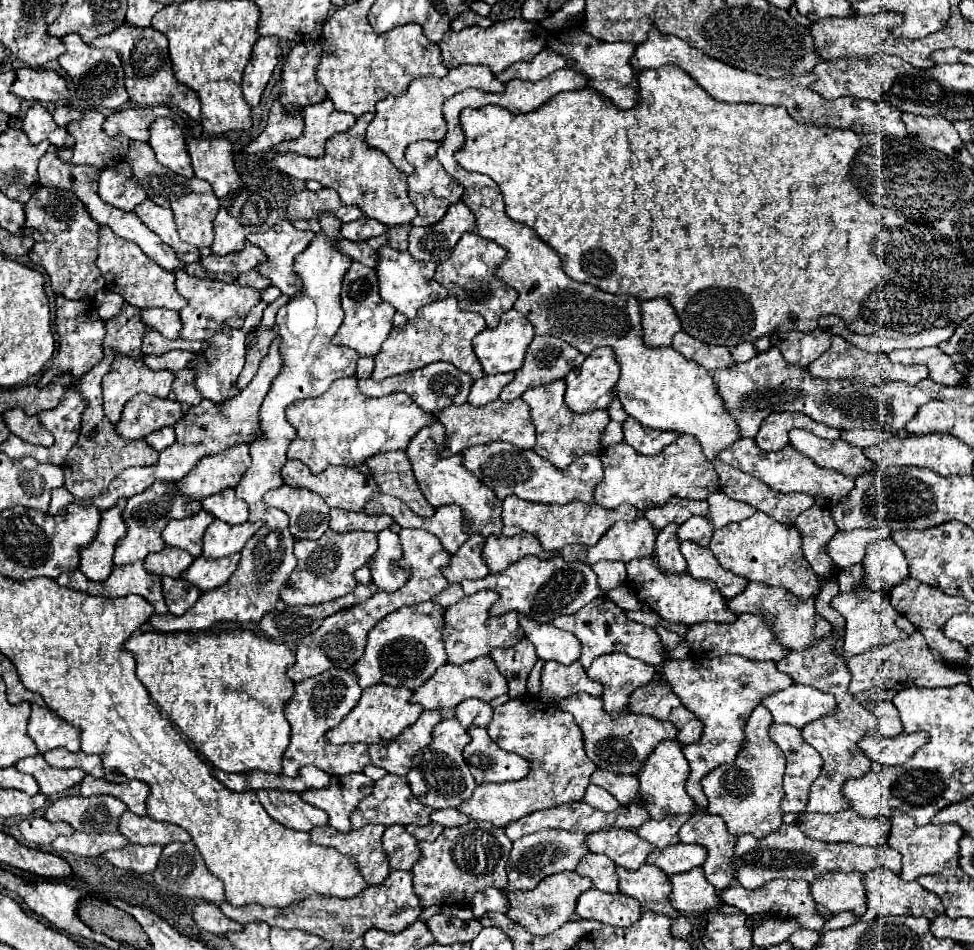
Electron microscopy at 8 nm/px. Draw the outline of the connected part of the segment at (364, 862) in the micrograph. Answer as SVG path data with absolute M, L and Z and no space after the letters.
M325 825L315 827L311 831L311 839L317 845L329 845L341 853L351 853L357 859L361 875L369 881L369 885L379 885L385 881L391 869L381 841L383 831L383 825L367 825L351 833L339 833L337 829Z

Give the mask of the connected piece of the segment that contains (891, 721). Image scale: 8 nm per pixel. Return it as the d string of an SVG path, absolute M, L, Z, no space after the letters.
M879 701L873 713L879 719L879 727L881 727L879 733L881 735L895 737L895 735L899 735L903 731L899 715L897 715L897 709L895 709L895 705L891 701Z

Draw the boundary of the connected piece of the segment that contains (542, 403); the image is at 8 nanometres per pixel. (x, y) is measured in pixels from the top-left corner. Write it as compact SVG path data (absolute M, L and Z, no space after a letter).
M555 381L551 385L543 385L543 387L525 391L521 397L529 405L531 421L537 429L537 443L533 445L533 451L541 455L543 459L547 459L551 465L555 465L559 471L565 471L581 455L587 455L587 453L599 455L603 451L603 445L601 445L603 431L607 423L611 421L605 409L593 411L591 421L581 421L581 415L571 411L565 405L563 395L565 395L565 381Z

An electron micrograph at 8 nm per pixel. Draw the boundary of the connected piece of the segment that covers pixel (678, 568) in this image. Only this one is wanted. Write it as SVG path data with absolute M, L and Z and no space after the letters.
M667 525L657 535L655 557L657 557L659 571L665 571L665 573L683 573L683 571L687 571L687 563L685 563L681 551L679 551L679 541L675 539L677 527L679 525Z

